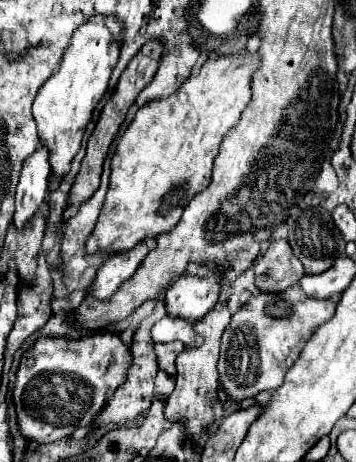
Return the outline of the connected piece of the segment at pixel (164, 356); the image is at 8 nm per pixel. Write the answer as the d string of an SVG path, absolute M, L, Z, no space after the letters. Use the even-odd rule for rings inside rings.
M178 341L178 343L156 343L156 355L158 355L158 367L162 371L166 371L168 375L176 375L176 367L174 367L174 361L176 361L176 355L184 351L184 345Z

